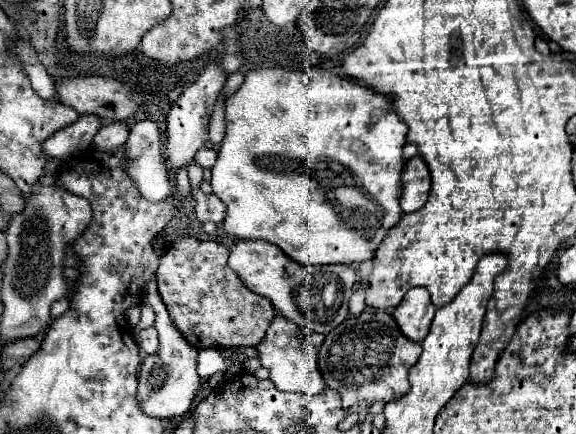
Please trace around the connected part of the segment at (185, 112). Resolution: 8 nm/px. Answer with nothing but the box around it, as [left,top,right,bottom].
[165,64,225,176]

